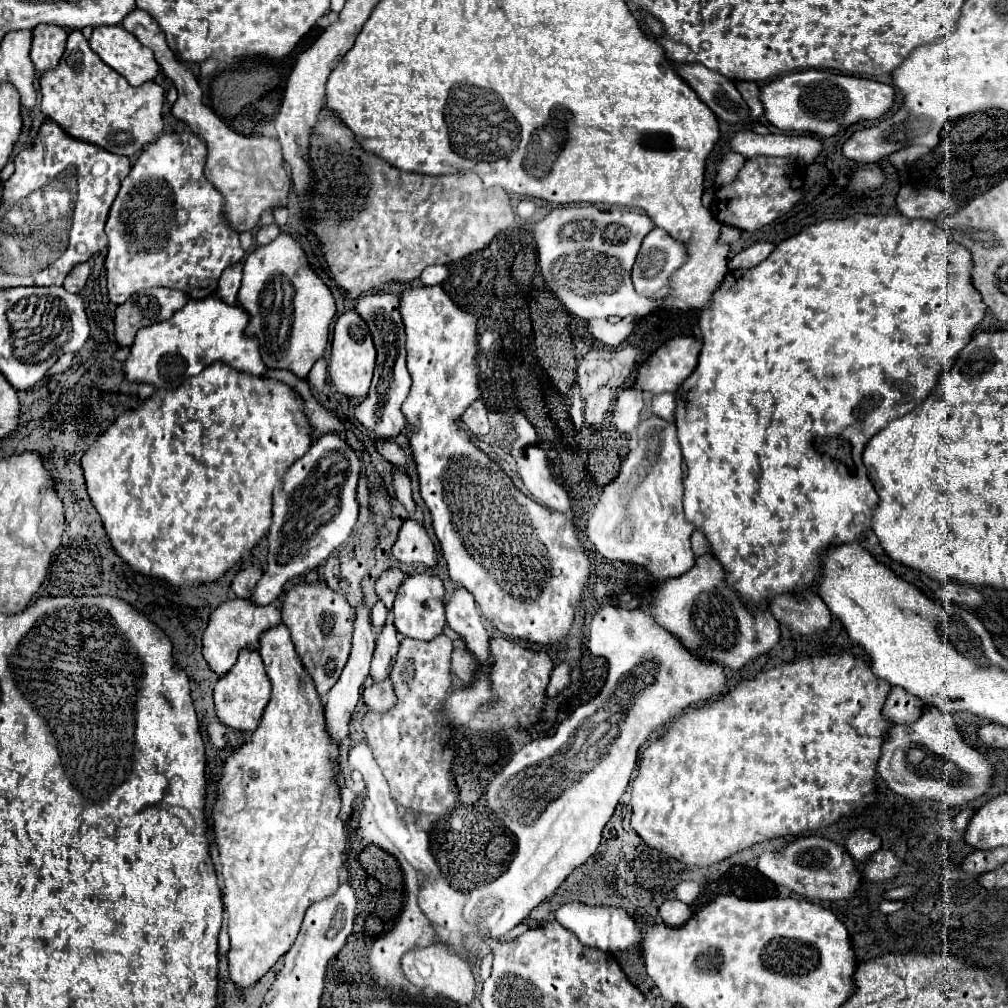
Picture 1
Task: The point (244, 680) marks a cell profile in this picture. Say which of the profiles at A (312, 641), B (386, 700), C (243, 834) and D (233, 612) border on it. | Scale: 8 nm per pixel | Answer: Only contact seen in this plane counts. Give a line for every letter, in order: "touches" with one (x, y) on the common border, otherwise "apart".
A: apart
B: apart
C: touches (271, 690)
D: touches (237, 657)

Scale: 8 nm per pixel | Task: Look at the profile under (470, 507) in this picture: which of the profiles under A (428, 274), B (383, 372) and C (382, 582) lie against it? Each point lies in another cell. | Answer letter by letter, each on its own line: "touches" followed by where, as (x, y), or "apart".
A: touches (432, 284)
B: touches (406, 362)
C: apart

